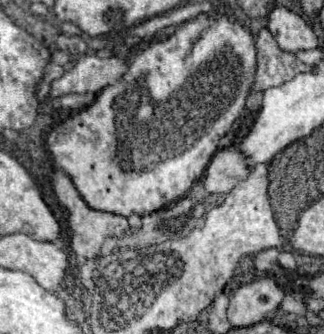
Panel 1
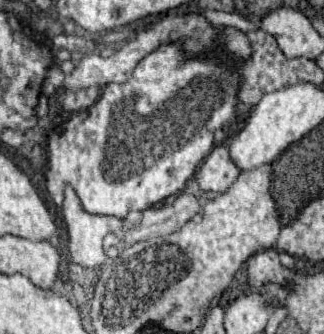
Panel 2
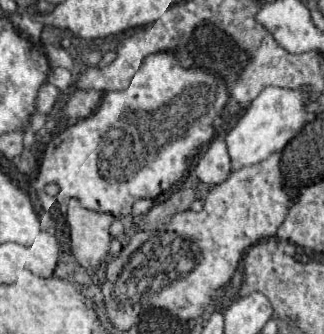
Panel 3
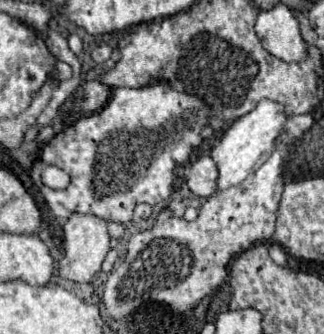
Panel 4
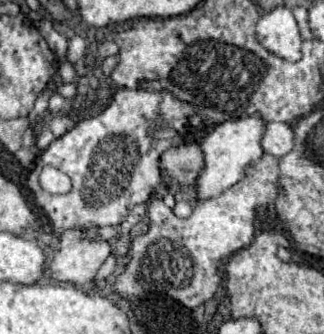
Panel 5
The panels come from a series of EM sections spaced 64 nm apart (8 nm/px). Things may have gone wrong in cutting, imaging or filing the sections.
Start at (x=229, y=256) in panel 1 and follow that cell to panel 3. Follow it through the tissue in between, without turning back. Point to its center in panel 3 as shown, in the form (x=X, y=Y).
(x=179, y=268)

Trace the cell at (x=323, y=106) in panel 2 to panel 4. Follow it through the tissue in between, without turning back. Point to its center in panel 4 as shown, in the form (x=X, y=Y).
(x=246, y=147)

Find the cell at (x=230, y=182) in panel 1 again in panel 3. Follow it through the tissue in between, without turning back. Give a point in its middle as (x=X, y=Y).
(x=214, y=167)

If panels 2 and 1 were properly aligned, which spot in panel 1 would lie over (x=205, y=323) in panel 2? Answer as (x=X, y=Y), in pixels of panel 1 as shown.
(x=206, y=321)

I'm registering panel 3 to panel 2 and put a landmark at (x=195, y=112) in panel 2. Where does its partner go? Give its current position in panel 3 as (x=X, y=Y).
(x=199, y=104)

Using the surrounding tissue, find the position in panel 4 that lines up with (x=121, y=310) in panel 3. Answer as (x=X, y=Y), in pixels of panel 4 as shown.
(x=115, y=320)

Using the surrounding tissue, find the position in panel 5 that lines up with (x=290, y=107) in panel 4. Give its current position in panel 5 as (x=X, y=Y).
(x=286, y=110)

